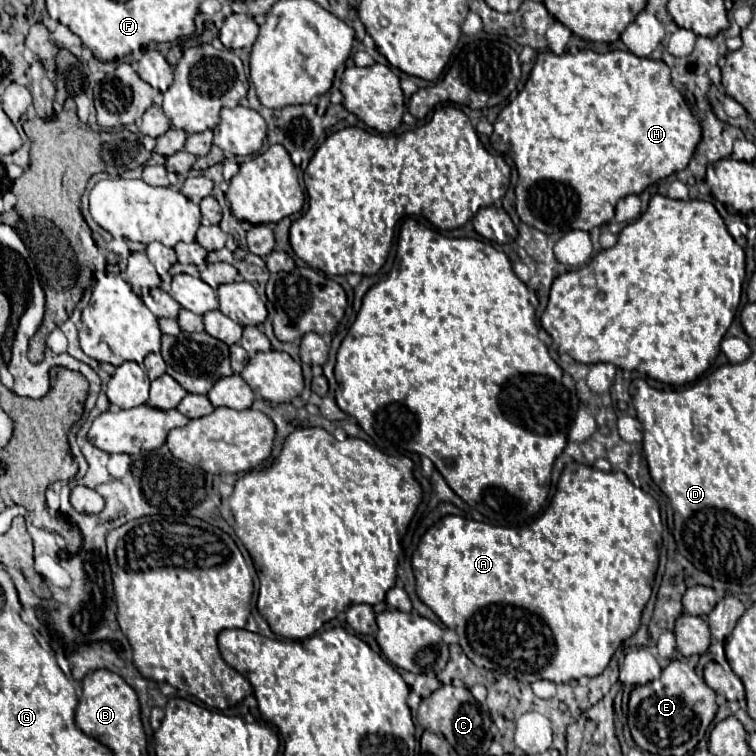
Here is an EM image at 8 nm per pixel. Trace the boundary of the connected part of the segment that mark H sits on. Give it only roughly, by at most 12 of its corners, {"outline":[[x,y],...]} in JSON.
{"outline":[[541,53],[491,147],[517,215],[607,225],[701,125],[663,61]]}

